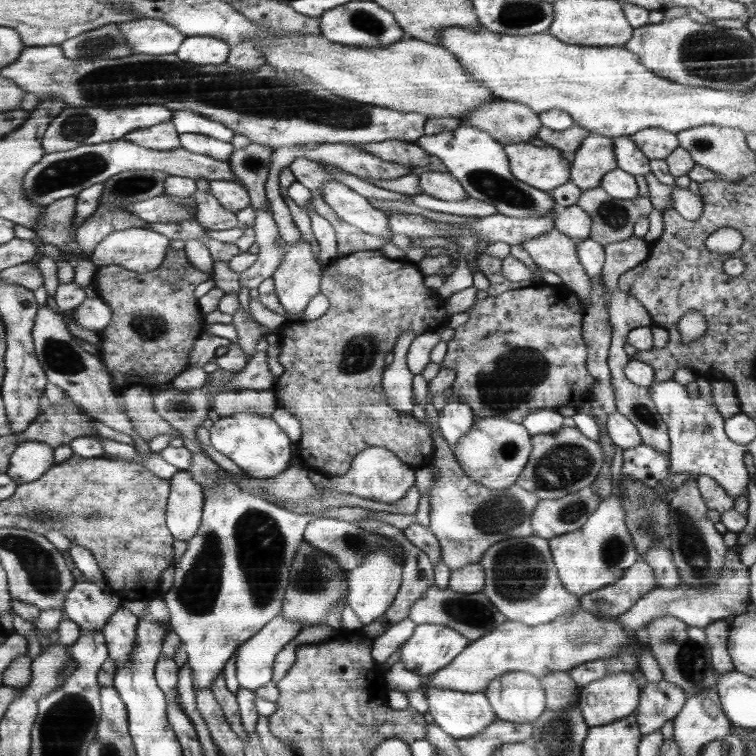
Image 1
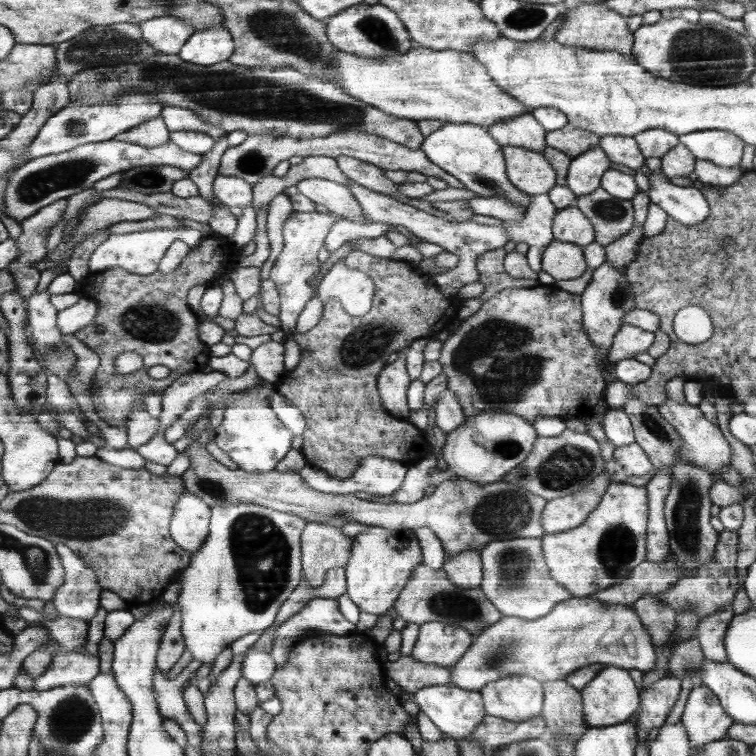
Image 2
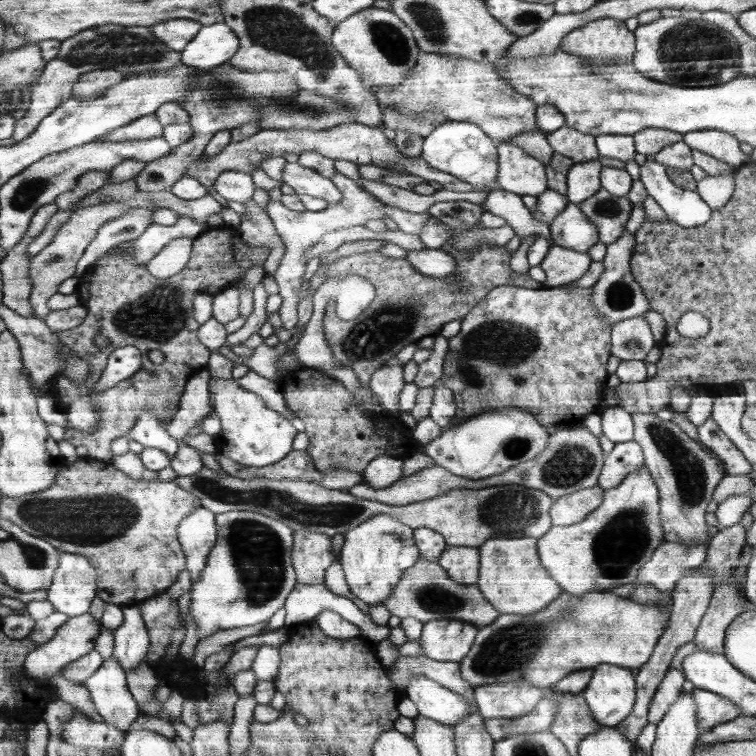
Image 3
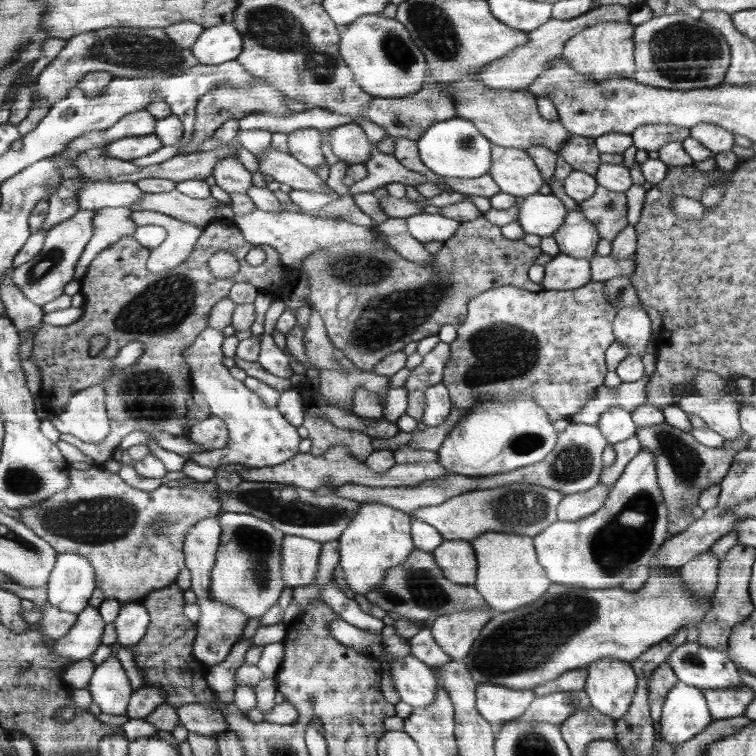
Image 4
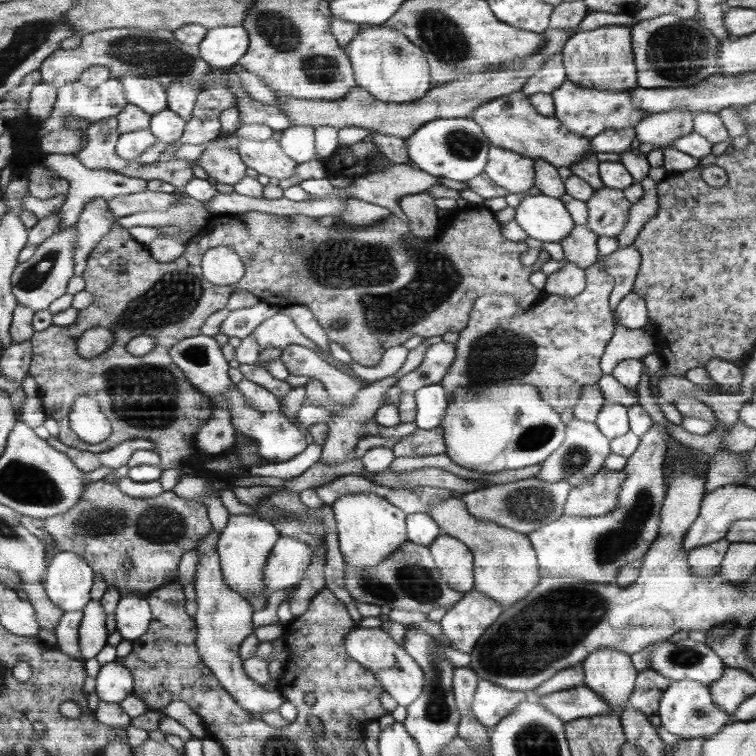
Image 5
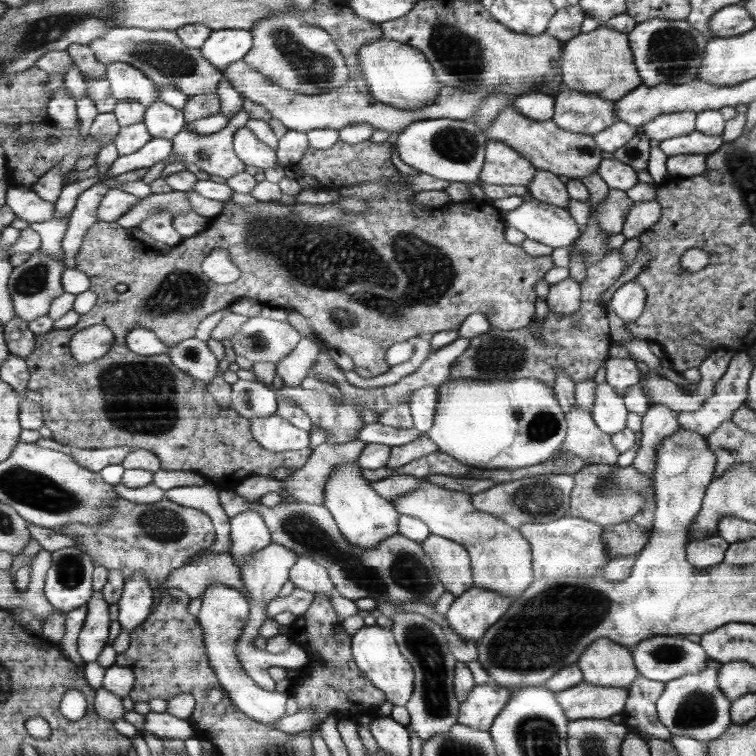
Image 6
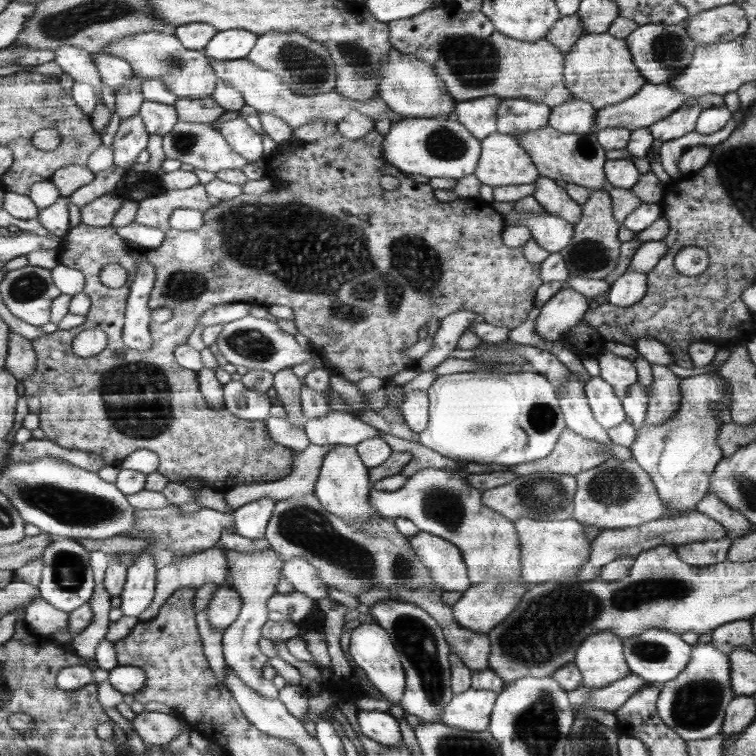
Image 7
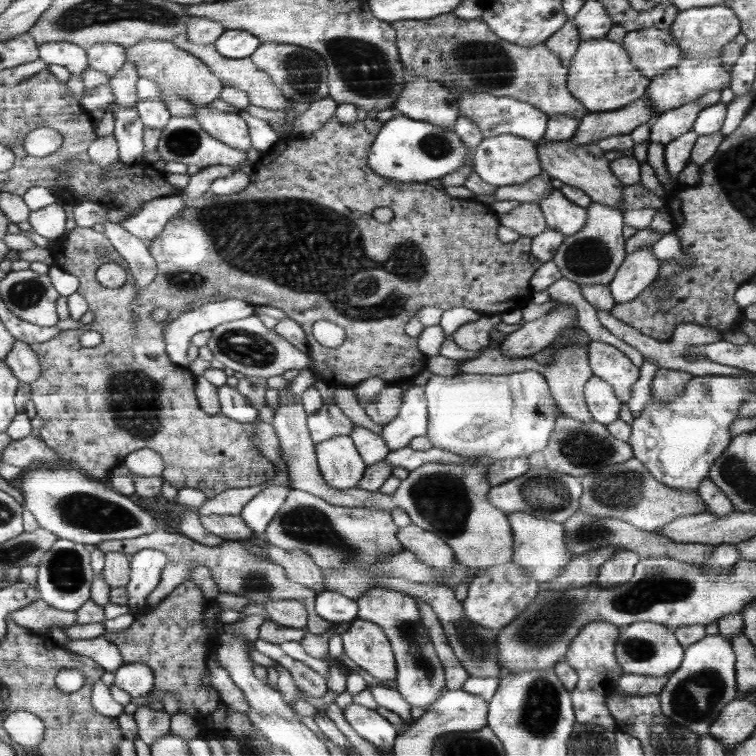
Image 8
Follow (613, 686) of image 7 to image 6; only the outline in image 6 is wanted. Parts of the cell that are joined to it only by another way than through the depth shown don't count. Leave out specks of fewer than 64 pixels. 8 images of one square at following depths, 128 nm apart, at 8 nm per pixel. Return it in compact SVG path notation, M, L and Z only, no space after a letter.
M582 682L555 692L568 720L610 719L624 712L628 689Z

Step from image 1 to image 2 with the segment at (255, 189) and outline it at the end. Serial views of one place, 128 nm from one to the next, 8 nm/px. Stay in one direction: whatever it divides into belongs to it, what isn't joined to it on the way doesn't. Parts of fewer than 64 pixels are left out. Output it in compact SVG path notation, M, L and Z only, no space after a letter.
M344 130L330 136L314 138L290 138L286 136L274 138L274 136L266 136L266 134L250 134L247 135L242 144L228 147L228 150L222 155L218 174L240 177L253 187L262 178L270 176L273 170L277 168L278 162L288 160L292 156L330 156L336 158L340 155L370 162L370 164L374 164L381 169L416 171L427 177L440 177L440 179L448 181L448 186L465 188L455 176L448 174L448 172L430 161L421 148L418 150L411 149L382 136L362 134L362 132L356 132L356 130Z

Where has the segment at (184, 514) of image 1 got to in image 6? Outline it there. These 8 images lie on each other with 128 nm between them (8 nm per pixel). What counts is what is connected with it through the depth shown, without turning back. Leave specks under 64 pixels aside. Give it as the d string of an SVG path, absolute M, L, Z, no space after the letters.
M220 582L210 583L205 593L201 596L202 604L197 614L200 624L204 628L204 648L207 650L208 660L211 662L212 670L219 678L220 686L229 693L231 700L242 712L254 720L262 721L276 728L274 723L286 715L286 703L288 692L267 691L258 686L246 674L238 657L236 657L236 640L244 630L250 605L246 596L236 588Z

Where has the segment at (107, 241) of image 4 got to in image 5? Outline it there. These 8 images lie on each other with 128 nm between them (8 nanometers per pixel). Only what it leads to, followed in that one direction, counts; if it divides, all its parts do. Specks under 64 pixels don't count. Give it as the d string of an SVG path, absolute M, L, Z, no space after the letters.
M94 198L82 212L78 229L80 238L76 242L76 265L78 275L84 275L88 270L90 256L94 254L96 246L108 236L119 218L112 213L110 203L104 198Z

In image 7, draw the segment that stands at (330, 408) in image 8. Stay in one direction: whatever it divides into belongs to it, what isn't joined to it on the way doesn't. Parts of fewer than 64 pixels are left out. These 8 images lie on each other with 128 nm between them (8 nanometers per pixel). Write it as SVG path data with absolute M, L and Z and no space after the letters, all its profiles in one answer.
M342 411L306 420L305 429L312 444L317 445L344 444L355 447L360 441L368 438L383 438L377 428Z

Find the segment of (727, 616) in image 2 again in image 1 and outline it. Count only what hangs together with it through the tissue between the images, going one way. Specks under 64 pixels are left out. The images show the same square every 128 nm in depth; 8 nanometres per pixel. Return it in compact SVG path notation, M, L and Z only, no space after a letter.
M726 618L716 620L704 628L706 641L710 643L710 658L717 676L724 676L735 670L728 654L729 625Z

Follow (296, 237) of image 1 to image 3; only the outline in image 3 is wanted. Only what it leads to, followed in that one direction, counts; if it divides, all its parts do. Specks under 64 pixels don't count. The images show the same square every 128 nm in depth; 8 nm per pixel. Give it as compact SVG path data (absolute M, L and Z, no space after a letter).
M334 160L334 166L337 172L348 176L355 183L362 184L365 190L372 193L376 198L384 201L388 205L400 207L408 212L422 213L432 209L433 204L446 201L468 201L472 204L482 206L484 199L487 197L486 191L472 189L468 192L454 192L447 188L437 190L434 194L416 194L414 190L406 190L392 184L384 184L384 182L364 179L358 171L358 163L347 160Z

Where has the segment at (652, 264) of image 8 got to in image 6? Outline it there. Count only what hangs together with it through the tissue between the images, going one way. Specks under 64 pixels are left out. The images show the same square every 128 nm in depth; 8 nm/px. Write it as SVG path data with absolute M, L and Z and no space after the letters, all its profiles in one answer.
M633 280L628 281L616 290L608 308L621 320L632 322L638 319L639 315L644 311L646 298L644 287L639 286Z

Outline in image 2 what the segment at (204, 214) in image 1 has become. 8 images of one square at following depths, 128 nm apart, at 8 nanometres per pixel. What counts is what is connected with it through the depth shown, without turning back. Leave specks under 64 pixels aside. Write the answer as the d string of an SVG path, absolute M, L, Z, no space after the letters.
M226 135L216 138L214 142L214 148L200 154L202 160L198 162L198 166L188 173L188 178L192 179L192 182L196 184L198 188L198 196L202 196L206 202L212 204L214 212L208 222L209 225L220 235L229 237L237 227L238 214L237 211L224 206L219 206L214 203L212 199L213 195L213 182L216 176L218 176L218 168L222 158L222 155L228 150L228 140Z

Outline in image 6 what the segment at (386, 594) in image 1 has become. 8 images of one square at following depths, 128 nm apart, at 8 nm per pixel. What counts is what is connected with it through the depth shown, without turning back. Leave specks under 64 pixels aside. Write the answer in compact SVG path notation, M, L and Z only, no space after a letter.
M357 461L337 465L332 471L326 488L324 488L324 504L339 527L339 532L348 540L363 550L373 550L394 534L399 534L399 512L394 503L386 500L371 487L370 481L362 476Z

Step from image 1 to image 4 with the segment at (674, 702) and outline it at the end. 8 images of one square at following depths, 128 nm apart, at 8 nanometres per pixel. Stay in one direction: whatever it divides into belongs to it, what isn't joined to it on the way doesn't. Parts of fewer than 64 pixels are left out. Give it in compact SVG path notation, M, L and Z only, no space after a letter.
M662 662L651 672L648 678L648 706L654 723L662 718L664 700L667 700L668 692L678 684L679 677L668 662Z

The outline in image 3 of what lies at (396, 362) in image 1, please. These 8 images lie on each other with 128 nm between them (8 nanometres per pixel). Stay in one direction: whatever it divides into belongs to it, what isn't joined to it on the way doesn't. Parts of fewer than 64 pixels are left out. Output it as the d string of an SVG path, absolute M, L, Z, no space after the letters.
M398 364L379 368L372 376L368 387L376 394L376 401L384 411L398 415L401 412L398 396L406 383L403 365Z

